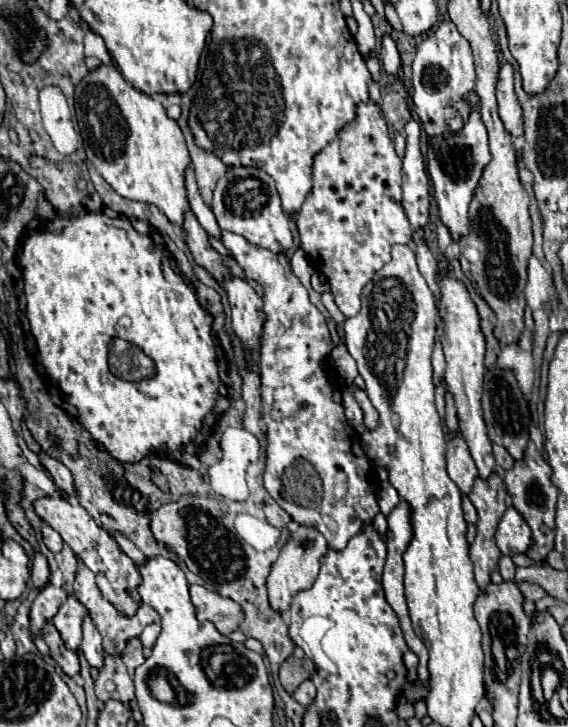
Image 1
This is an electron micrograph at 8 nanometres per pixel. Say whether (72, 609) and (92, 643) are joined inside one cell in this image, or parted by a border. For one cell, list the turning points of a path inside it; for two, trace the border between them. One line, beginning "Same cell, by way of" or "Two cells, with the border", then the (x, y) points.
Two cells, with the border (80, 648), (83, 639), (82, 621), (87, 614)

